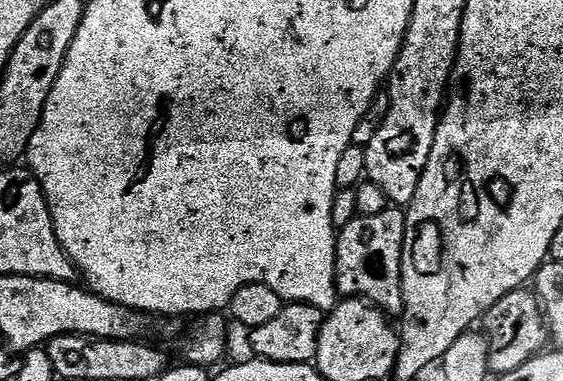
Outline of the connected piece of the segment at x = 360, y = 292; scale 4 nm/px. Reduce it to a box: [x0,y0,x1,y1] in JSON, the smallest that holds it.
[335,208,407,316]

